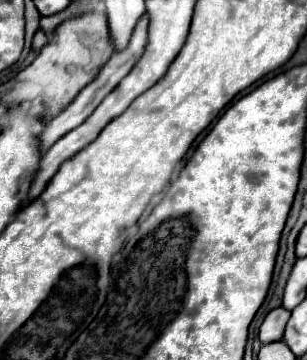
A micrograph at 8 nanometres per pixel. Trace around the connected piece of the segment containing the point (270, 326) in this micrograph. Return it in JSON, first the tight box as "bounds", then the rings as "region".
{"bounds":[259,307,291,343],"region":[[[283,307],[273,309],[273,311],[265,317],[265,321],[263,321],[261,329],[259,329],[259,339],[261,339],[261,343],[279,341],[279,339],[283,337],[283,331],[285,331],[285,325],[287,325],[287,321],[289,321],[289,315],[291,315],[291,313],[289,313],[287,309],[283,309]]]}

